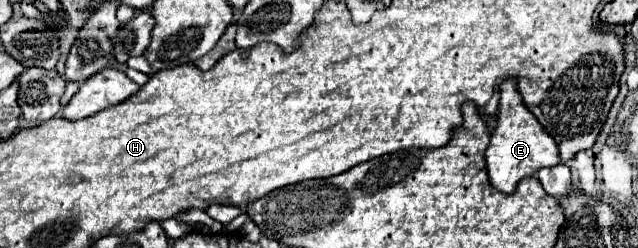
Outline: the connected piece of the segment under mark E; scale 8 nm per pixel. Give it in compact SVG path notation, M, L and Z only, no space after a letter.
M504 81L500 85L500 105L498 105L498 125L492 133L490 147L486 149L486 167L490 183L500 193L514 193L524 177L532 177L542 167L554 167L560 163L558 145L546 133L546 129L536 121L536 117L524 105L520 93L516 91L516 81Z

